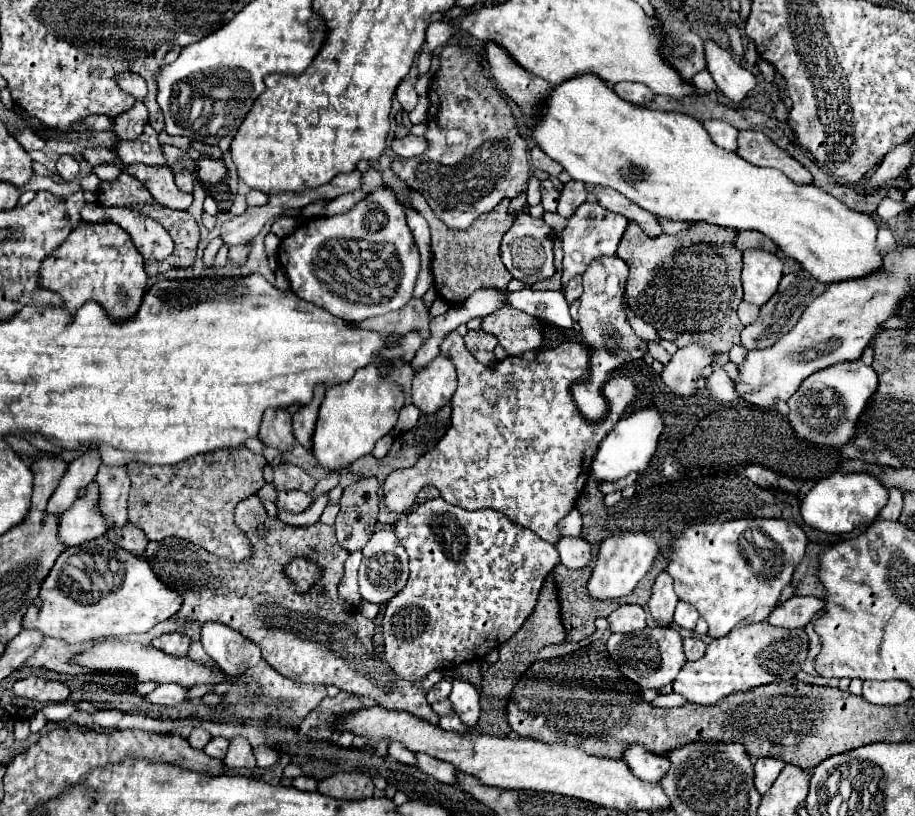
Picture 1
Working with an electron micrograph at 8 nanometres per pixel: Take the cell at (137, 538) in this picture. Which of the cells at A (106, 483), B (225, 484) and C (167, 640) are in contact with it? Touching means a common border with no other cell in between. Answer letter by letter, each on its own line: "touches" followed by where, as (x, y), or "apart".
A: touches (117, 528)
B: touches (140, 529)
C: apart

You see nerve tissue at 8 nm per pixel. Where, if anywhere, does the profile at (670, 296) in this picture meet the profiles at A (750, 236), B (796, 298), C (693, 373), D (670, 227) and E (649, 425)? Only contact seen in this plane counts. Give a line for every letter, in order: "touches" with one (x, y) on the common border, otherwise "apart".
A: touches (735, 243)
B: touches (740, 334)
C: touches (698, 345)
D: touches (678, 232)
E: apart

